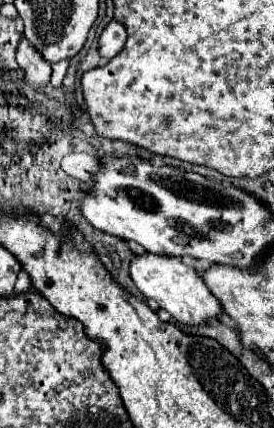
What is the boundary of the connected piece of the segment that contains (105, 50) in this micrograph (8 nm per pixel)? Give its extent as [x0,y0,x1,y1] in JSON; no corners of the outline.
[99,20,127,60]

